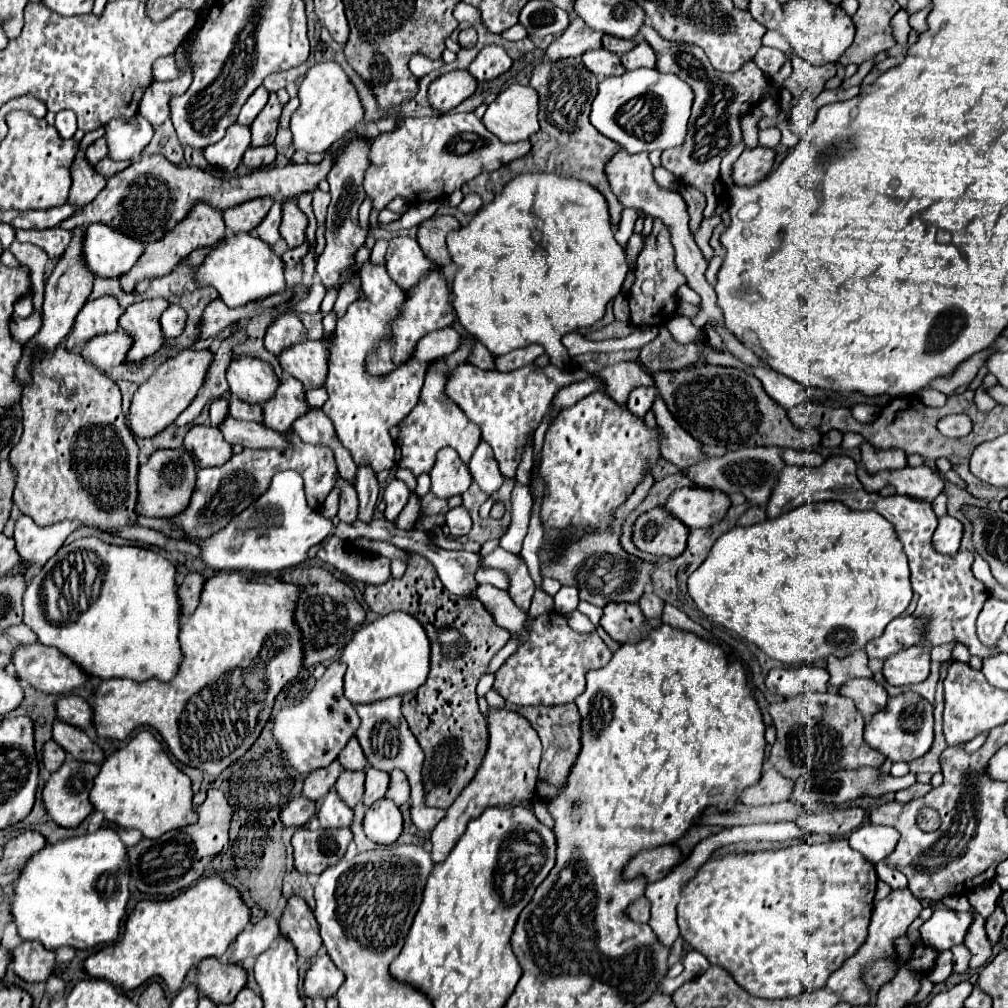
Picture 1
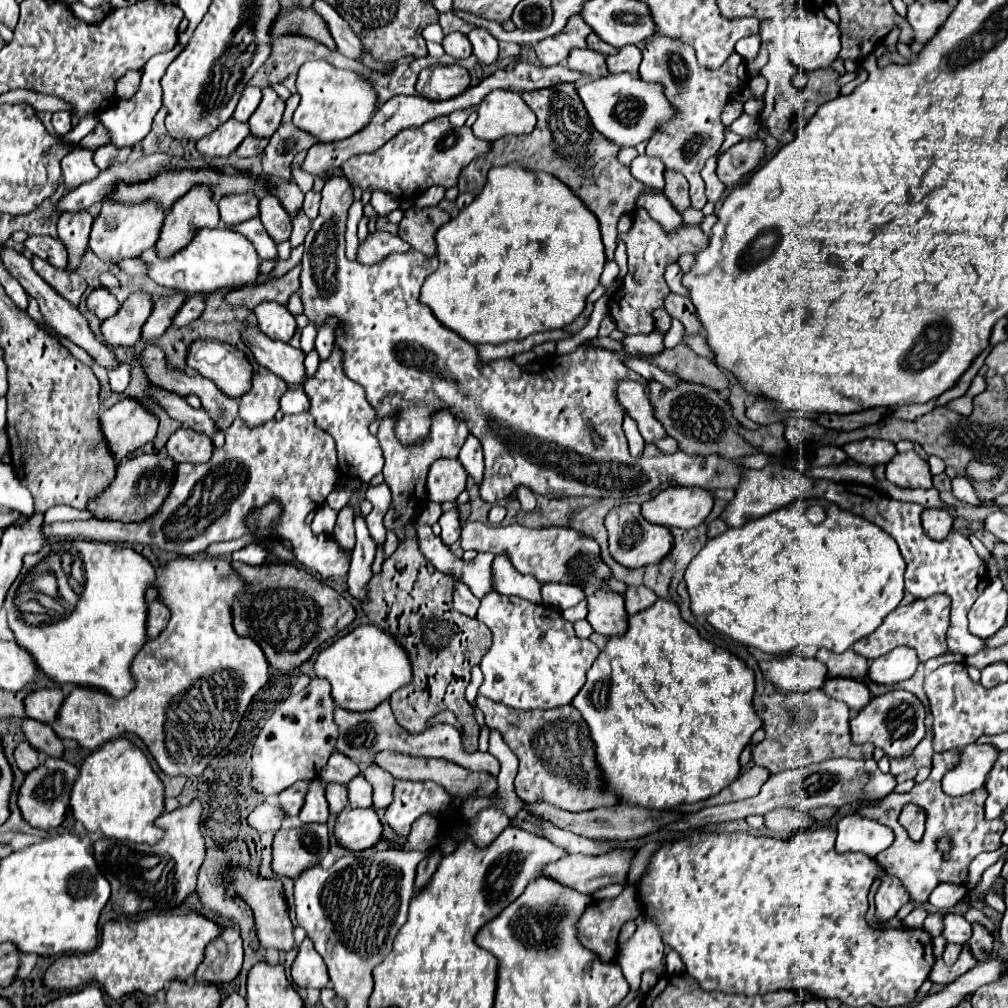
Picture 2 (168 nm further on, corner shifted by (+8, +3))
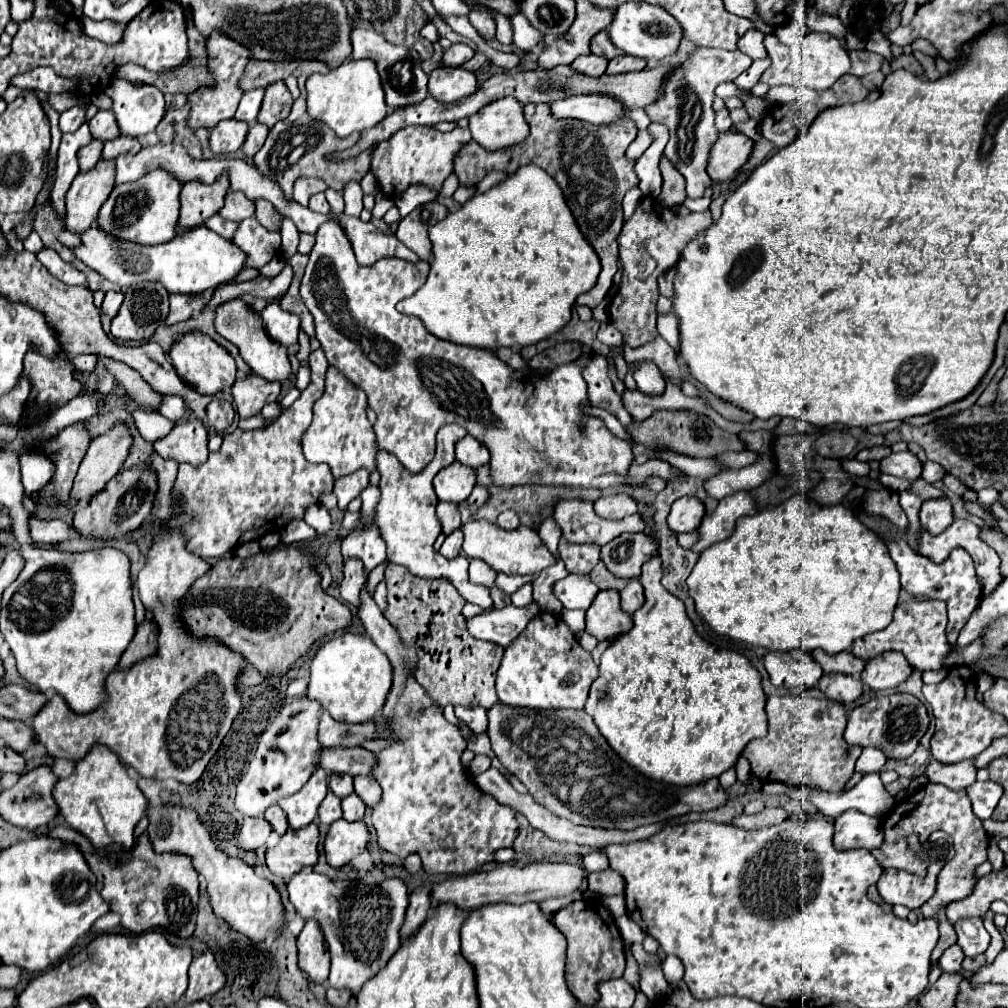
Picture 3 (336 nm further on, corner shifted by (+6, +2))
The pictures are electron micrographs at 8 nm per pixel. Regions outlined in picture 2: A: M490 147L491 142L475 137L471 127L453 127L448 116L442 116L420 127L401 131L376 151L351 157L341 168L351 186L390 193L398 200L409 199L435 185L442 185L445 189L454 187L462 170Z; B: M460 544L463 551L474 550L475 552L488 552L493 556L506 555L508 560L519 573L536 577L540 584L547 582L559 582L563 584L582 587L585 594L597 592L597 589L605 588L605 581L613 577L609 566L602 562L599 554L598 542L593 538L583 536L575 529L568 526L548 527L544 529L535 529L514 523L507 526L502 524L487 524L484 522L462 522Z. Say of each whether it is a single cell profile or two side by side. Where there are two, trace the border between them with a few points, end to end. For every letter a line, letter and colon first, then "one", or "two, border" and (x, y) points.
A: one
B: one

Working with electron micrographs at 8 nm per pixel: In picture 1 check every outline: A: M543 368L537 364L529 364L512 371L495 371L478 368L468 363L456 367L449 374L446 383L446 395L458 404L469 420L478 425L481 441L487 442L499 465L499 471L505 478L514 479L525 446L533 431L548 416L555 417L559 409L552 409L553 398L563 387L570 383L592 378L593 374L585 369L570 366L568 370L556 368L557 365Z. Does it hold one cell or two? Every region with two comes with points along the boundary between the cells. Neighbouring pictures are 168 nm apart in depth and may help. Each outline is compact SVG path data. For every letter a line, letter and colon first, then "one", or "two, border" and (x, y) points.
A: one

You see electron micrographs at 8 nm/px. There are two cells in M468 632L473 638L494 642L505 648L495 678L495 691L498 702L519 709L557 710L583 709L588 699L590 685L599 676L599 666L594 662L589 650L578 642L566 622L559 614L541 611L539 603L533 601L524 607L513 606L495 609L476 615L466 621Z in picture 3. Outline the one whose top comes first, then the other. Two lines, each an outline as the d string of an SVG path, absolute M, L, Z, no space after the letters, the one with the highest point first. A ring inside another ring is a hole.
M533 601L524 607L513 606L495 609L476 615L466 621L468 632L473 638L506 646L528 625L530 619L541 611L539 603Z
M540 611L506 646L495 678L498 702L519 709L583 709L599 666L559 614Z

